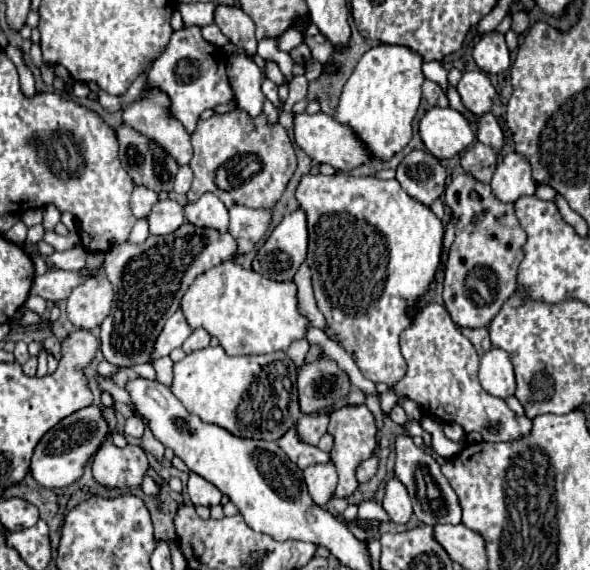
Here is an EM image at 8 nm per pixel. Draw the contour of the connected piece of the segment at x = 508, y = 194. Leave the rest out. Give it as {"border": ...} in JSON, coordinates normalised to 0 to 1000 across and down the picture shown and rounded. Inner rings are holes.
{"border":[[[859,270],[842,291],[832,316],[836,344],[846,354],[873,354],[883,340],[907,340],[910,323],[900,312],[900,291],[883,277],[883,270]]]}

